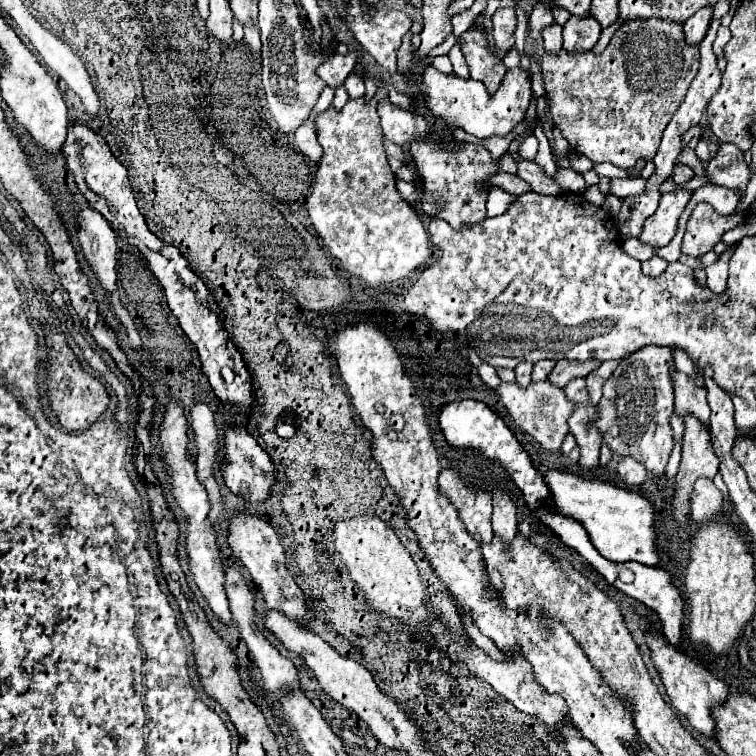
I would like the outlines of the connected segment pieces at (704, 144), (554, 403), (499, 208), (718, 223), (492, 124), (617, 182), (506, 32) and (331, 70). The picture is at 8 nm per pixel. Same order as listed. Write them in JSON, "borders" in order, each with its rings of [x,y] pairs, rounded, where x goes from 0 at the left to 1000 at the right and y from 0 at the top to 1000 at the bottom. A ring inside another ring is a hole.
{"borders":[[[[926,183],[923,193],[921,193],[921,206],[923,206],[929,214],[937,214],[937,212],[942,212],[942,206],[947,204],[947,198],[950,198],[950,190],[944,190],[944,188],[937,185],[937,183]]],[[[664,505],[659,513],[659,521],[661,521],[664,534],[672,540],[675,550],[680,553],[680,558],[690,569],[696,569],[706,582],[712,582],[722,595],[738,598],[743,593],[746,577],[754,571],[751,569],[751,553],[759,545],[759,532],[754,532],[749,526],[743,513],[738,513],[728,505],[704,505],[698,513],[685,511],[683,505],[680,508]],[[738,574],[746,574],[746,577],[738,577]]],[[[653,246],[653,249],[648,249],[646,254],[646,270],[643,270],[643,283],[646,286],[659,286],[659,283],[664,283],[664,280],[669,280],[669,272],[677,267],[680,262],[675,259],[675,257],[669,257],[664,249],[659,249],[659,246]]],[[[934,267],[921,270],[921,275],[910,291],[910,299],[907,299],[907,310],[905,310],[905,320],[902,320],[902,336],[923,341],[923,339],[939,333],[942,325],[947,320],[952,320],[955,310],[960,304],[979,299],[979,294],[984,294],[981,280],[955,286]]],[[[566,87],[561,93],[561,103],[558,103],[558,122],[566,130],[563,140],[569,143],[571,151],[582,153],[593,164],[608,167],[611,172],[616,172],[619,177],[624,177],[630,183],[648,183],[651,177],[656,177],[656,180],[675,177],[685,167],[688,156],[693,156],[696,143],[704,132],[698,98],[688,90],[672,93],[669,103],[661,108],[656,124],[646,124],[646,119],[638,108],[611,106],[606,101],[590,101],[590,98],[579,95],[577,90]]],[[[812,235],[812,243],[807,246],[804,254],[820,262],[828,262],[836,257],[849,257],[852,243],[854,243],[854,235]]],[[[661,11],[651,21],[651,48],[656,66],[669,71],[680,61],[680,37],[683,37],[683,19],[680,11]]],[[[462,67],[458,74],[442,71],[439,77],[434,77],[421,93],[418,98],[437,114],[437,116],[447,116],[455,111],[458,101],[466,95],[471,82],[471,67]]]]}

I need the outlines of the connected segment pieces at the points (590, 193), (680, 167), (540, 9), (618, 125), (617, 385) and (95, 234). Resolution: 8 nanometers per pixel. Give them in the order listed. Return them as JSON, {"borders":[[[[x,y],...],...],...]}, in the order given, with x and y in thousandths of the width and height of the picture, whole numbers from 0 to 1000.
{"borders":[[[[783,245],[775,250],[772,254],[772,261],[778,267],[783,267],[787,272],[796,272],[799,265],[802,263],[800,258],[796,257],[790,245]]],[[[894,217],[892,220],[892,228],[889,228],[889,238],[894,243],[902,243],[902,241],[910,241],[918,235],[918,228],[913,220],[905,220],[905,217]]],[[[712,5],[704,19],[701,19],[701,40],[698,40],[698,48],[706,53],[706,58],[714,58],[714,45],[717,40],[730,32],[730,19],[725,13],[728,8],[725,5]]],[[[870,24],[825,29],[794,74],[786,74],[783,69],[754,71],[749,66],[735,74],[717,74],[717,101],[728,132],[728,151],[746,183],[762,201],[778,206],[783,214],[807,214],[825,225],[839,220],[844,212],[865,209],[873,193],[873,177],[889,159],[899,135],[905,135],[905,124],[921,101],[921,90],[923,66],[921,61],[907,58],[902,34],[897,29]]],[[[852,458],[852,460],[841,463],[836,471],[823,474],[817,487],[812,489],[812,495],[799,508],[796,529],[788,537],[791,553],[780,558],[780,563],[794,569],[794,574],[799,577],[799,585],[804,587],[804,593],[812,601],[817,601],[823,606],[828,606],[828,603],[841,606],[868,632],[878,630],[884,606],[892,593],[892,579],[889,579],[889,566],[886,566],[886,553],[892,548],[892,511],[889,511],[892,481],[886,481],[886,479],[889,479],[889,463],[884,463],[878,458]]],[[[111,275],[108,280],[103,280],[103,291],[106,291],[106,307],[103,307],[103,317],[106,317],[106,325],[108,325],[108,333],[114,339],[114,344],[124,352],[135,378],[140,386],[146,386],[146,405],[148,405],[148,413],[153,415],[153,421],[161,426],[161,431],[169,437],[169,444],[172,444],[172,458],[175,460],[185,460],[185,444],[183,444],[183,437],[177,431],[177,423],[172,421],[169,410],[161,405],[159,399],[159,392],[156,392],[156,360],[153,360],[153,336],[156,336],[156,325],[153,325],[153,307],[148,304],[148,299],[143,296],[143,291],[138,286],[132,286],[127,278],[119,278],[119,275]]]]}

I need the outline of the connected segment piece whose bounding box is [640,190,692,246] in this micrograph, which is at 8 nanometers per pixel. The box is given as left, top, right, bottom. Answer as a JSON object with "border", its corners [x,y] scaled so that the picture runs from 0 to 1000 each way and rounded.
{"border":[[[894,251],[894,254],[876,257],[870,278],[860,288],[852,291],[847,320],[860,323],[860,325],[881,325],[886,315],[894,310],[897,288],[907,267],[913,265],[913,259],[915,254],[910,251]]]}

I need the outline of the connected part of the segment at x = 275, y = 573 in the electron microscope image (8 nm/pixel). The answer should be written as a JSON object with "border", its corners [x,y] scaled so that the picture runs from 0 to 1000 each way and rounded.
{"border":[[[315,680],[304,690],[302,720],[304,720],[307,730],[310,730],[310,735],[320,741],[320,746],[328,751],[333,767],[347,780],[354,807],[370,807],[373,812],[381,812],[381,817],[386,817],[392,823],[405,820],[413,812],[410,804],[407,804],[407,796],[402,791],[402,783],[397,783],[397,775],[389,770],[386,759],[378,751],[376,725],[373,725],[370,714],[368,714],[368,706],[352,688],[347,688],[341,683]]]}

